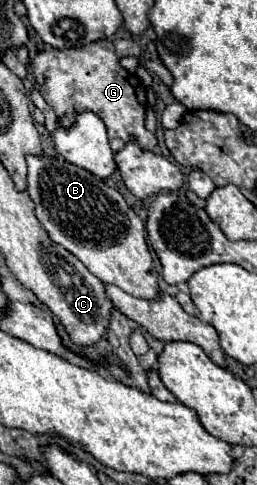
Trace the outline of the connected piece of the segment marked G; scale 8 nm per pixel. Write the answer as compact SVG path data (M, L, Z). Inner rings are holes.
M100 39L76 49L44 49L32 59L32 71L42 97L62 119L60 125L72 127L80 113L92 111L104 121L114 153L128 141L136 141L144 151L154 151L156 135L144 125L146 87L134 73L120 67L112 41Z

